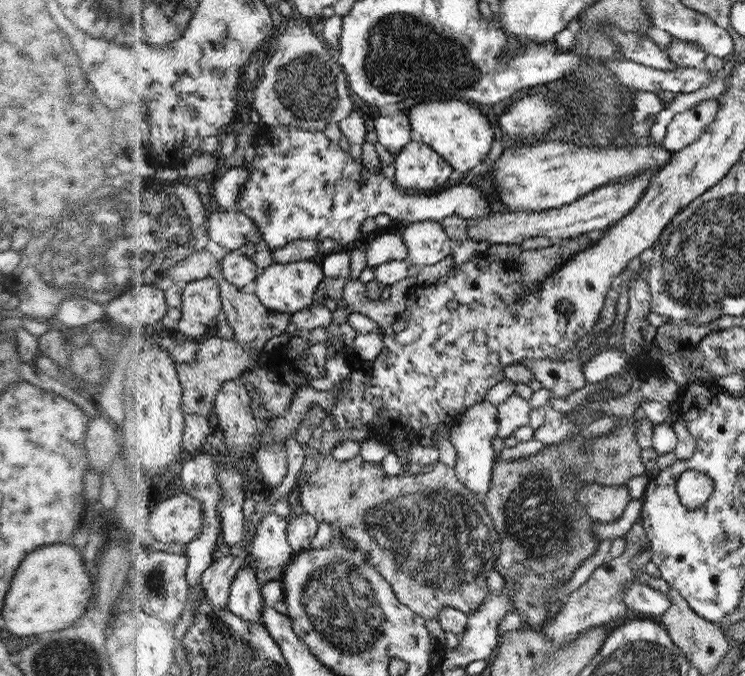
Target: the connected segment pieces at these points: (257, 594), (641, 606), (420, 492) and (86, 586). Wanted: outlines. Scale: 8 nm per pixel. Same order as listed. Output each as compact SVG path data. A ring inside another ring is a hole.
M256 565L242 567L235 579L230 599L230 610L246 621L265 621L264 584L258 580Z
M634 581L627 584L625 588L624 604L636 612L649 616L661 616L672 603L666 595L651 588L648 584Z
M310 444L306 447L309 455L316 455L318 462L320 462L320 468L315 473L308 475L305 485L301 490L301 505L303 506L305 513L316 516L320 523L328 522L339 527L342 531L346 532L347 536L356 540L360 549L366 551L370 558L370 563L376 565L382 576L395 592L396 598L401 603L408 606L410 610L415 611L416 614L424 618L438 618L440 609L444 607L454 607L467 615L471 615L476 612L480 605L484 603L484 599L488 598L489 587L486 583L487 575L490 570L499 564L500 556L503 554L503 539L499 538L497 533L496 522L493 522L493 516L488 513L487 506L484 506L485 501L481 494L473 493L468 490L467 487L460 482L459 478L455 474L455 468L445 465L444 463L436 462L434 468L427 473L421 472L420 474L411 474L409 476L388 476L381 466L381 463L366 462L361 455L354 457L347 461L340 461L336 459L334 454L324 455L324 452L319 449L319 446Z
M45 545L24 557L18 566L14 580L8 588L2 616L6 620L6 628L16 636L32 636L42 634L54 628L72 626L84 612L91 610L94 588L92 580L84 568L80 550L72 545Z

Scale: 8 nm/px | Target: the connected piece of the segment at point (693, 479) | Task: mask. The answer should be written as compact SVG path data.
M696 470L683 473L678 481L680 498L690 509L698 509L700 505L706 503L712 491L714 491L712 478Z

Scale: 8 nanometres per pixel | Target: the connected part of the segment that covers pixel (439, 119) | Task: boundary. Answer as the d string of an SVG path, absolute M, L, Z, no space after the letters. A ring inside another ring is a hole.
M439 101L417 104L408 111L412 130L420 134L420 140L432 147L456 172L466 173L484 162L494 142L494 130L490 120L466 101Z

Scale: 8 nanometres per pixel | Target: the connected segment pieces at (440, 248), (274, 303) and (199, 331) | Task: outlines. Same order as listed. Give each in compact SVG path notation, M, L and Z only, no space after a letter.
M424 220L424 222L406 224L402 231L404 244L408 248L407 261L412 266L430 266L436 264L449 256L456 243L448 238L444 228L440 226L440 221Z
M301 260L291 263L274 262L269 267L261 270L259 278L256 280L256 296L268 306L272 311L296 314L300 310L310 308L319 300L316 292L320 284L327 280L327 274L323 265L312 260Z
M212 276L187 285L182 294L183 318L179 323L179 335L191 339L213 333L218 316L225 311L220 286Z

